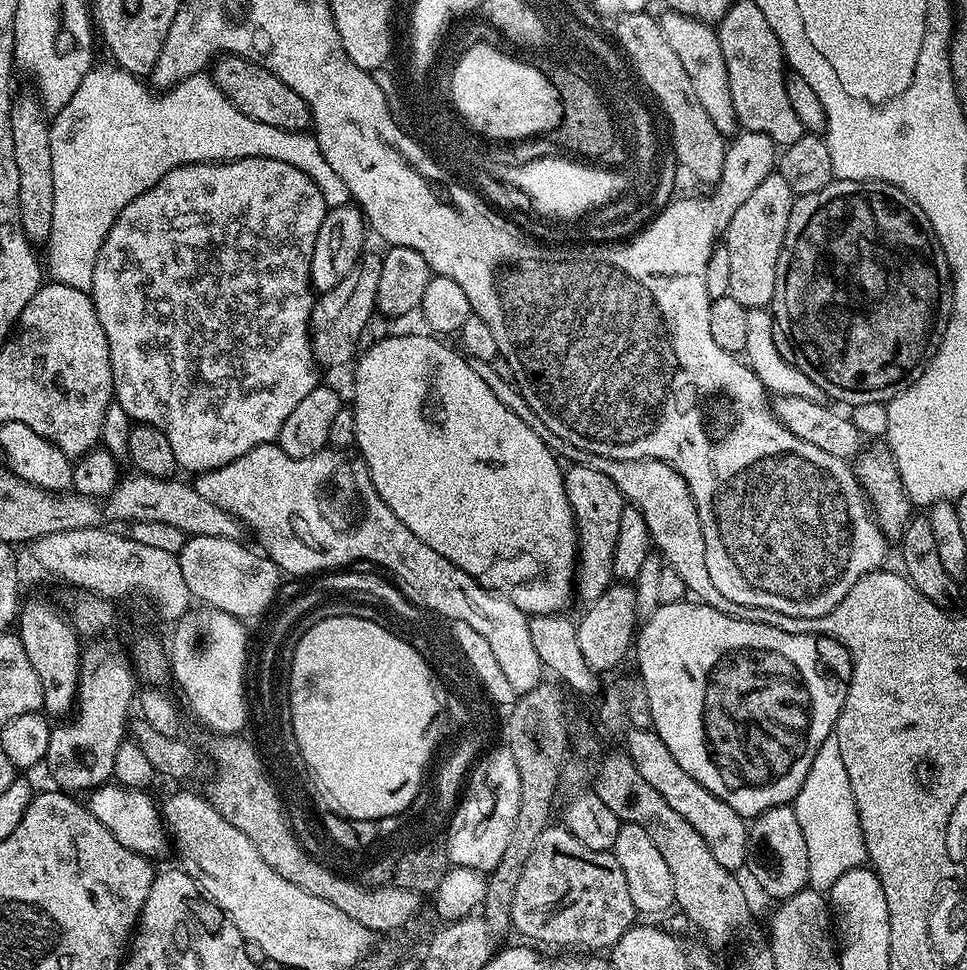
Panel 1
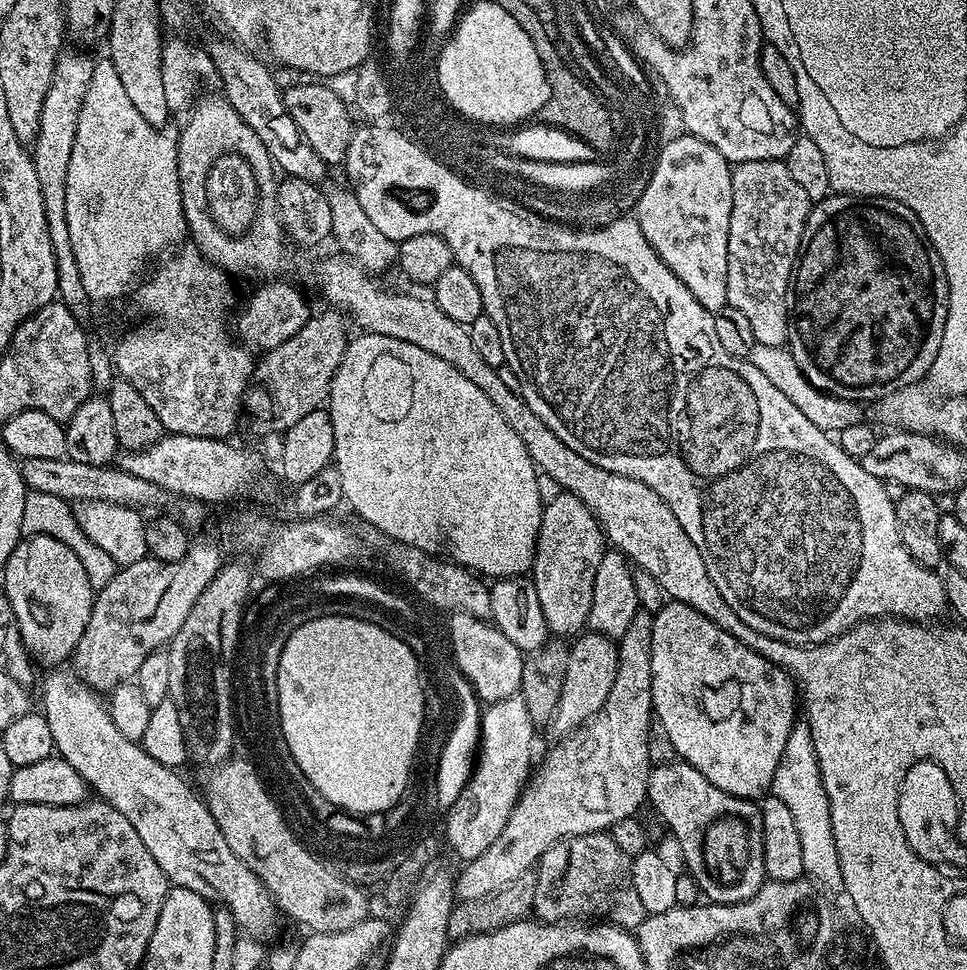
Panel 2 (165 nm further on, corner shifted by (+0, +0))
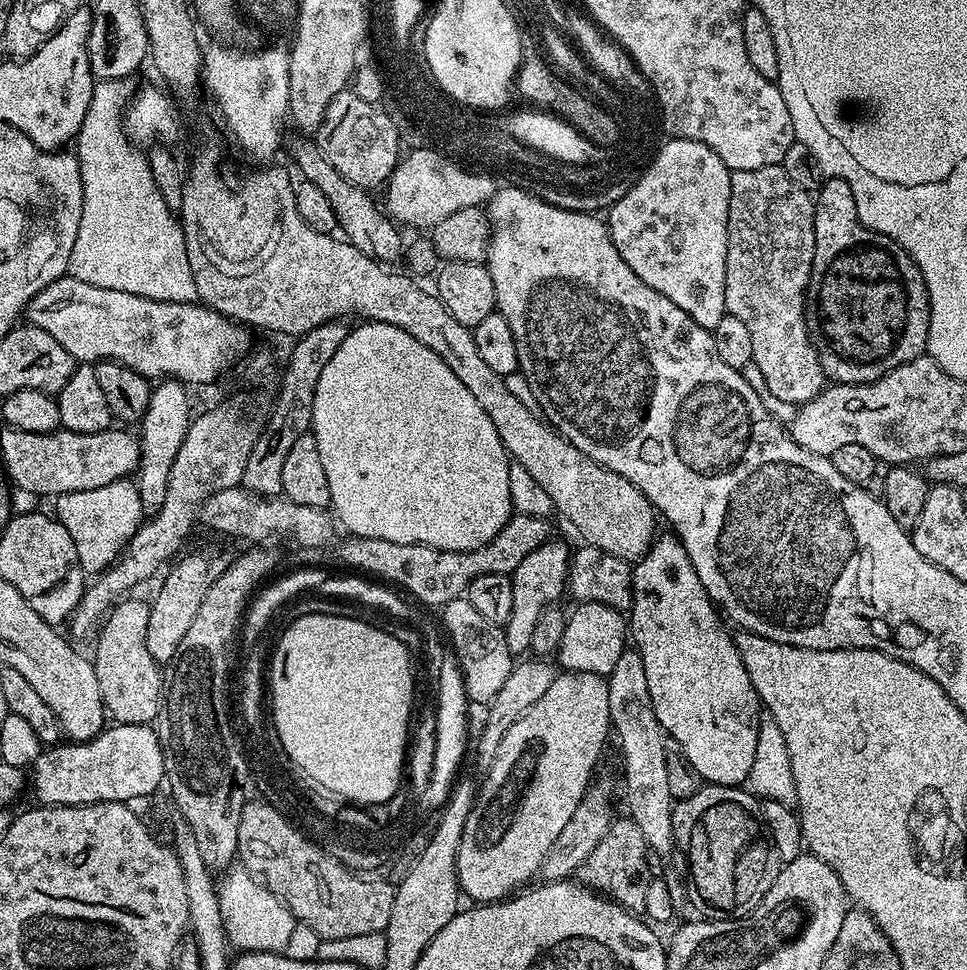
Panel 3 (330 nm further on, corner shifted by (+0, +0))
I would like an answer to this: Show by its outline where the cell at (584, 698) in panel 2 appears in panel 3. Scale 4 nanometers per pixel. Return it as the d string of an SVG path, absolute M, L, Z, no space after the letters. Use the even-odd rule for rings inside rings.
M561 671L554 678L554 682L550 682L550 687L546 690L546 694L542 694L542 698L538 698L538 702L534 702L534 706L530 706L530 710L526 710L526 714L522 714L522 718L518 718L518 722L514 722L514 726L510 726L510 730L506 730L502 742L498 742L498 754L494 754L492 763L487 765L485 772L488 773L484 776L484 784L482 780L482 783L479 785L476 801L466 818L466 826L462 830L462 842L458 846L456 877L460 883L461 893L467 899L469 896L472 902L479 902L484 906L491 905L493 902L499 902L511 897L513 893L527 885L524 883L531 876L535 877L539 873L550 846L554 846L558 834L562 834L562 829L566 827L566 822L570 822L570 818L574 815L574 810L578 810L578 802L582 802L584 791L588 789L589 784L593 783L594 776L592 776L592 771L595 770L596 763L599 762L600 755L604 752L604 743L608 740L608 734L610 738L610 725L610 690L608 689L607 679L598 674Z

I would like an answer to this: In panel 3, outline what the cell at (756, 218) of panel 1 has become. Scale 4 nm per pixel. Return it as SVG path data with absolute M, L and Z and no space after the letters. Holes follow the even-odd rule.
M762 166L762 170L738 170L730 178L730 206L728 207L728 245L726 246L726 290L724 306L727 315L740 319L750 330L754 345L752 362L762 370L768 395L782 403L794 405L810 402L826 386L822 362L818 362L816 347L806 326L804 310L808 284L812 281L814 262L813 193L802 190L786 174L783 166Z

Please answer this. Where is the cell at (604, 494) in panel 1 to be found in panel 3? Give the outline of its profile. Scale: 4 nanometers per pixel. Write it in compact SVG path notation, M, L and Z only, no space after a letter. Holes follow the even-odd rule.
M549 538L534 554L526 554L522 562L512 573L512 605L510 618L503 625L506 646L510 646L513 654L524 654L530 649L530 638L534 638L534 626L538 626L538 618L542 610L553 607L561 595L565 595L568 587L568 563L572 560L572 552L562 541ZM524 652L524 653L520 653Z

